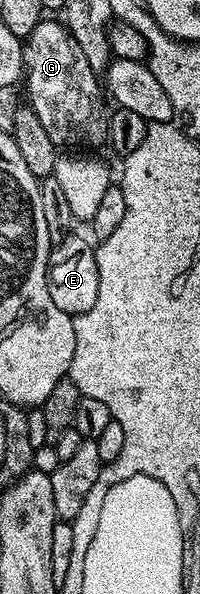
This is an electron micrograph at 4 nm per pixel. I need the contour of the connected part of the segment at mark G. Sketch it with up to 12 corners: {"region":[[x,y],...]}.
{"region":[[62,20],[23,43],[29,107],[57,147],[108,144],[100,78]]}

